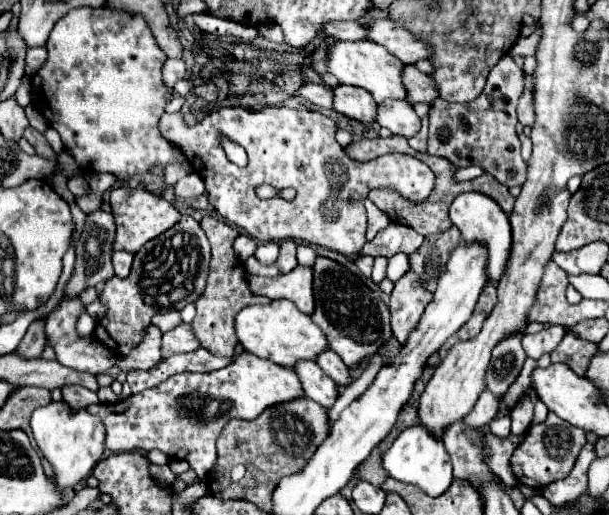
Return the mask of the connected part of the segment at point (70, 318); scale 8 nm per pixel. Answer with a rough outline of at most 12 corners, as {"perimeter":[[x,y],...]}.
{"perimeter":[[79,297],[47,317],[45,337],[57,361],[93,375],[107,373],[115,355],[75,329],[85,311]]}

